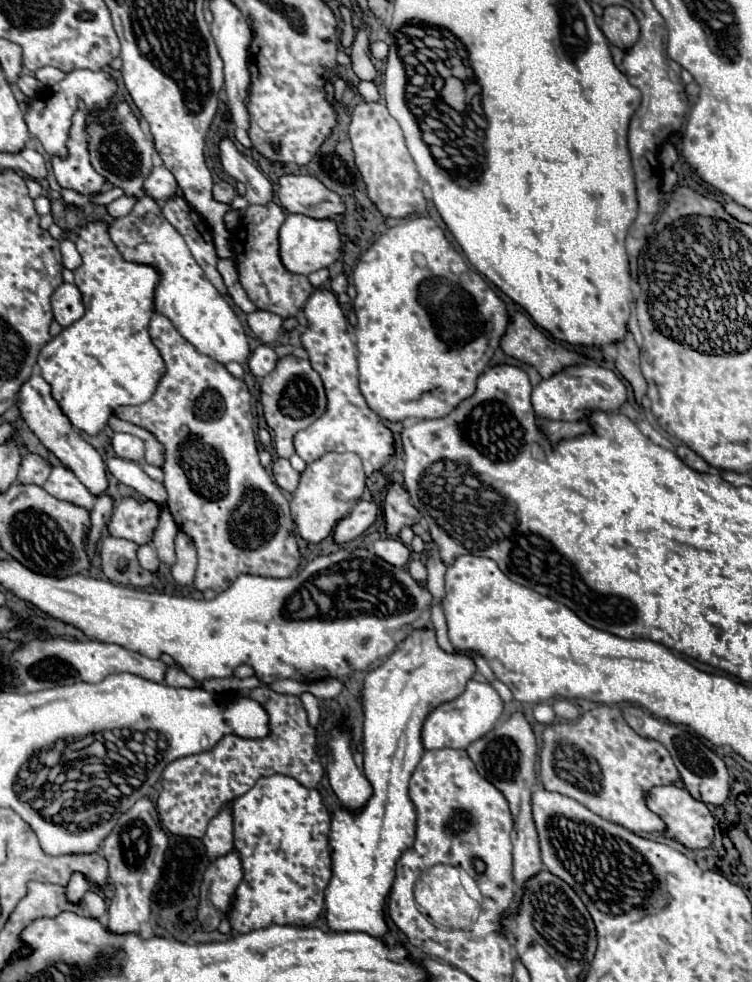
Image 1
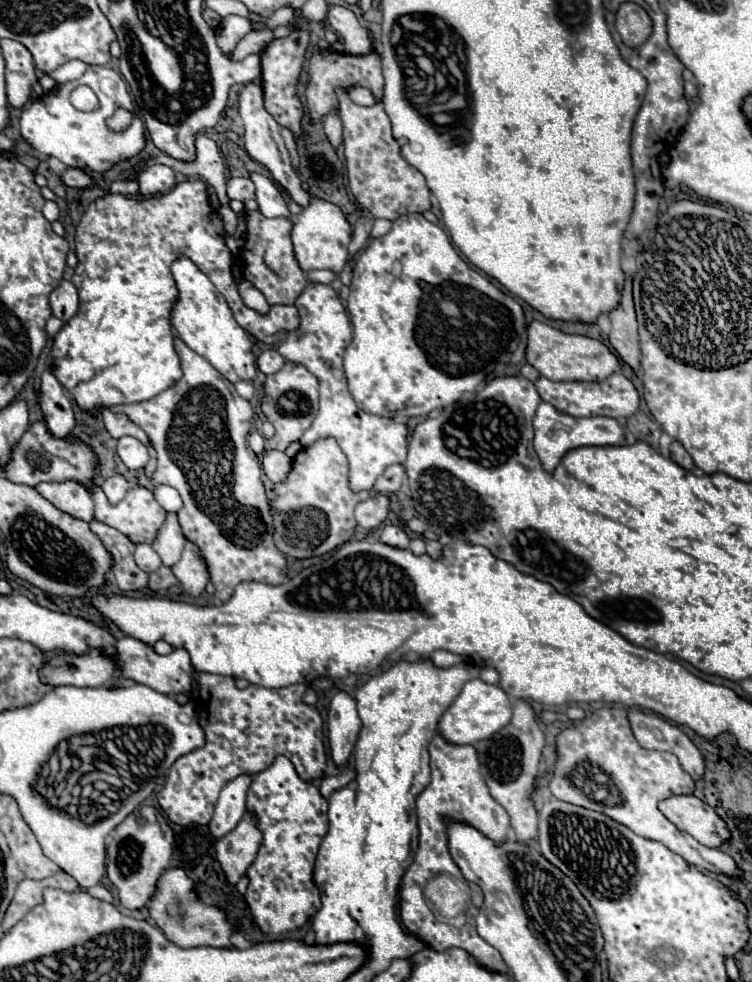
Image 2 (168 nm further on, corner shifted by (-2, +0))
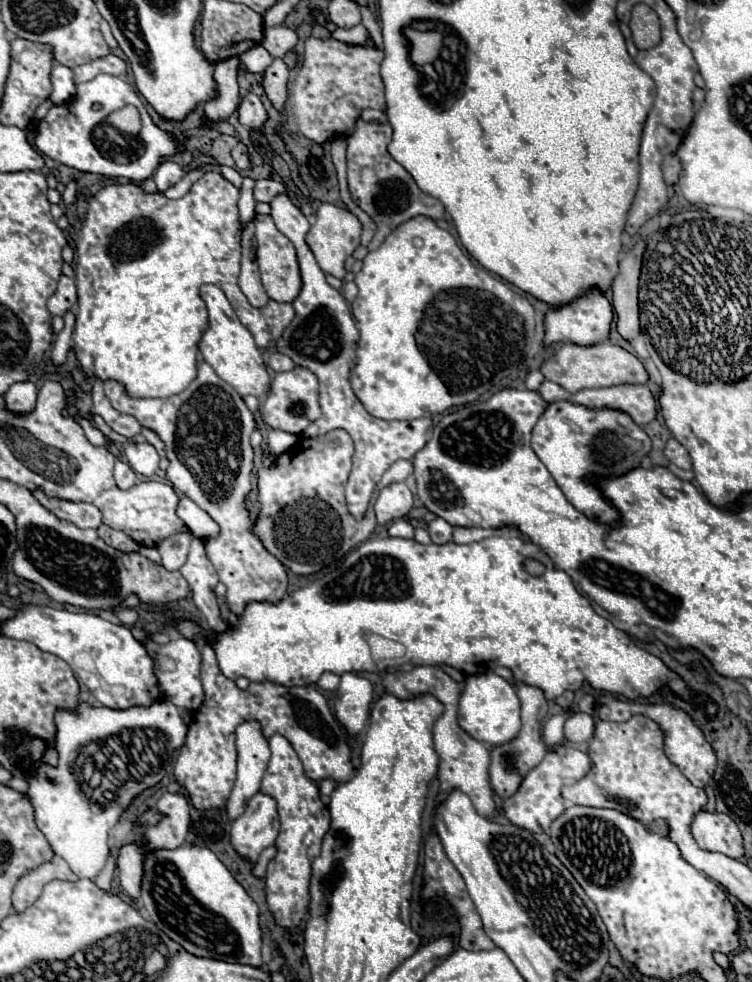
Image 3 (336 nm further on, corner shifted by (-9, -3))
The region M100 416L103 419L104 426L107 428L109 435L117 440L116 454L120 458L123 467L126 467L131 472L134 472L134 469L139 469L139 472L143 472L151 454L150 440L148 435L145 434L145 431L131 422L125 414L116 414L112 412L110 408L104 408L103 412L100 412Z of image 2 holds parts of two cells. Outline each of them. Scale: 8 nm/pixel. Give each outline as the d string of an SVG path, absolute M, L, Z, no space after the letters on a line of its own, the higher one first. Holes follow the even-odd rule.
M104 408L103 412L100 412L100 416L103 419L105 428L107 428L107 432L115 440L119 440L123 436L136 437L143 445L150 447L150 440L145 431L131 422L125 414L116 414L110 408Z
M123 436L117 440L116 454L123 467L131 472L139 469L143 472L150 459L150 447L143 445L136 437Z

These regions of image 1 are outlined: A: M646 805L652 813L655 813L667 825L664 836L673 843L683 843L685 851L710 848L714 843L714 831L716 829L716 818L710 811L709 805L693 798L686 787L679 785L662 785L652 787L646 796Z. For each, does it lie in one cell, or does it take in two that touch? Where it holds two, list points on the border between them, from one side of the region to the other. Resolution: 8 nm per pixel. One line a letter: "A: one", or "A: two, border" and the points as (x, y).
A: one

